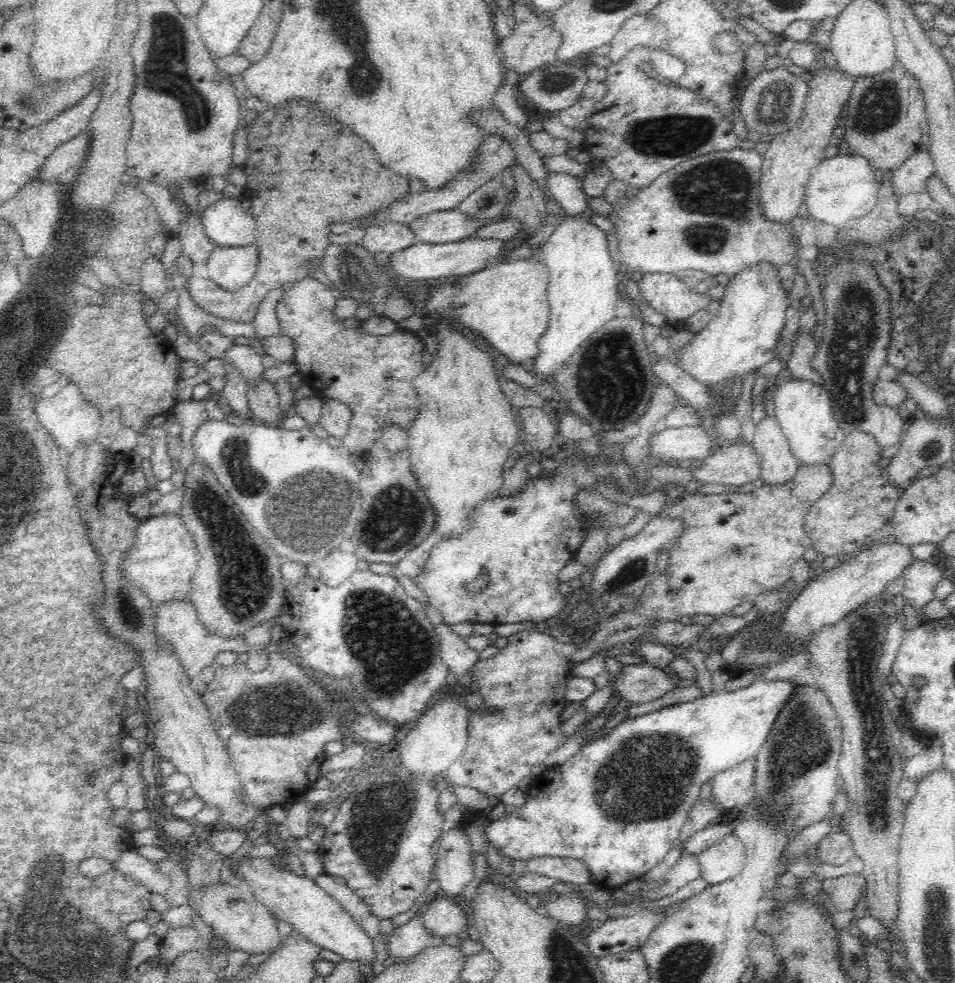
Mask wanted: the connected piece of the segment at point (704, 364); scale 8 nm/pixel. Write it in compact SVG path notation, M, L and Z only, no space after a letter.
M758 263L748 270L738 272L738 275L730 278L715 317L701 331L693 334L689 344L675 355L674 364L686 371L692 379L712 388L736 375L762 367L774 358L780 330L784 326L784 311L789 305L788 297L781 288L780 276L772 264Z

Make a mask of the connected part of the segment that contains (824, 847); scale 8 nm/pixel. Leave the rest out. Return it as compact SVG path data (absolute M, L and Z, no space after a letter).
M832 832L816 844L816 854L820 856L820 864L842 866L855 856L853 840L844 832Z

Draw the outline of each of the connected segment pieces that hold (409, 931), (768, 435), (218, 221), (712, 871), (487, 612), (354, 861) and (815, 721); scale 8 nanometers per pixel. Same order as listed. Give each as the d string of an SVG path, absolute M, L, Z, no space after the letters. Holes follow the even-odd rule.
M416 912L406 923L399 924L387 934L385 948L388 962L407 965L425 948L441 945L444 939L430 934L423 925L423 915Z
M766 416L755 427L753 447L760 465L758 478L762 478L764 485L786 485L796 476L798 461L775 416Z
M224 197L206 208L201 224L206 237L221 248L246 248L256 245L256 224L242 208L241 198Z
M735 835L726 836L706 850L699 852L700 876L708 885L720 884L734 878L745 867L747 854L743 842Z
M623 431L596 432L595 437L603 446L603 454L598 464L593 464L592 459L584 454L580 458L573 458L563 454L556 456L560 462L560 467L546 478L531 478L531 481L514 498L499 497L495 500L488 500L475 508L469 526L471 529L467 533L462 533L460 538L452 540L442 540L439 542L428 556L422 572L413 579L418 588L427 596L428 602L442 612L445 624L458 624L458 622L487 623L491 625L512 624L522 621L542 622L547 618L552 618L559 614L560 610L566 606L566 600L558 591L558 572L568 564L569 560L575 557L576 551L590 528L590 524L609 525L606 517L602 513L584 513L578 517L574 513L574 496L582 488L592 488L596 480L600 482L616 484L624 493L631 496L645 494L645 486L636 482L633 471L622 458L621 449L630 440ZM486 574L489 584L482 591L472 593L464 587L467 582L473 582L476 578Z
M405 774L396 778L394 784L374 784L362 796L348 796L337 807L333 822L326 828L324 842L318 850L323 860L323 869L328 875L342 876L345 885L358 895L380 920L391 919L410 910L416 898L424 892L432 878L432 842L442 832L442 813L436 809L438 792L432 787L433 781L422 780Z
M816 685L795 688L755 757L752 800L736 817L743 817L749 810L760 820L777 824L787 838L786 845L807 827L829 820L833 802L841 791L836 779L842 737L840 720L822 690Z

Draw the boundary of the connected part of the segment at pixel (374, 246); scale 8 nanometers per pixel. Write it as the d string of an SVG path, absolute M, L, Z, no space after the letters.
M394 222L368 227L366 235L360 241L361 246L371 255L396 253L417 243L416 236L408 225Z

